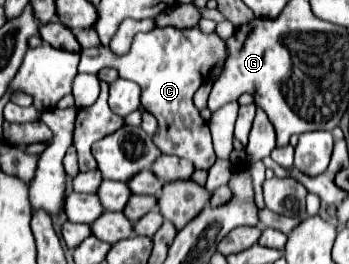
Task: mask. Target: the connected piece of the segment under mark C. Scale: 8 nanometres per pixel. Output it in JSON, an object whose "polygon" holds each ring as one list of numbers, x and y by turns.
{"polygon":[[156,27,148,33,138,33,126,55,114,55,110,47,104,45,82,49,78,71,96,75,100,69,112,67,122,79,138,83,142,89,142,107,148,113,152,113,158,121,154,145,166,155,188,159,194,165,194,169,210,169,216,161,216,155,208,122,202,121,202,117,190,117,190,103,216,61,226,61,226,45,216,33,206,35,198,27]]}

